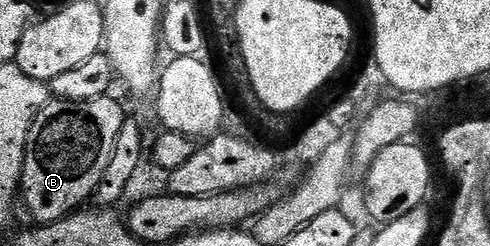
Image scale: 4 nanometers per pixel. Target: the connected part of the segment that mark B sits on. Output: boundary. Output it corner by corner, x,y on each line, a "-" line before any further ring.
105,95
98,99
85,101
49,100
43,105
34,119
28,132
28,146
24,152
24,174
20,180
20,193
28,213
37,217
37,222
51,223
67,217
79,210
84,200
91,198
96,192
98,183
104,177
106,163
110,163
110,155
114,155
114,143
118,139
118,131
122,131
122,123
126,110
112,98

